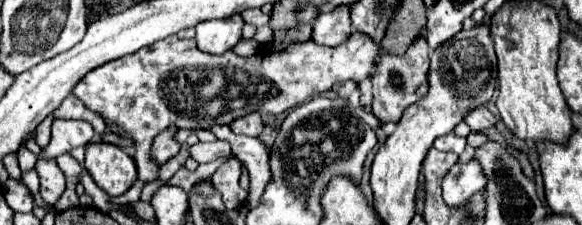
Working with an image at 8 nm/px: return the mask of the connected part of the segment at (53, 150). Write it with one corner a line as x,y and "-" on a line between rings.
55,118
53,130
51,130
51,142
49,146
37,156
37,158
57,158
59,154
69,152
71,148
85,146
93,140
95,132
93,126
85,120
61,120

